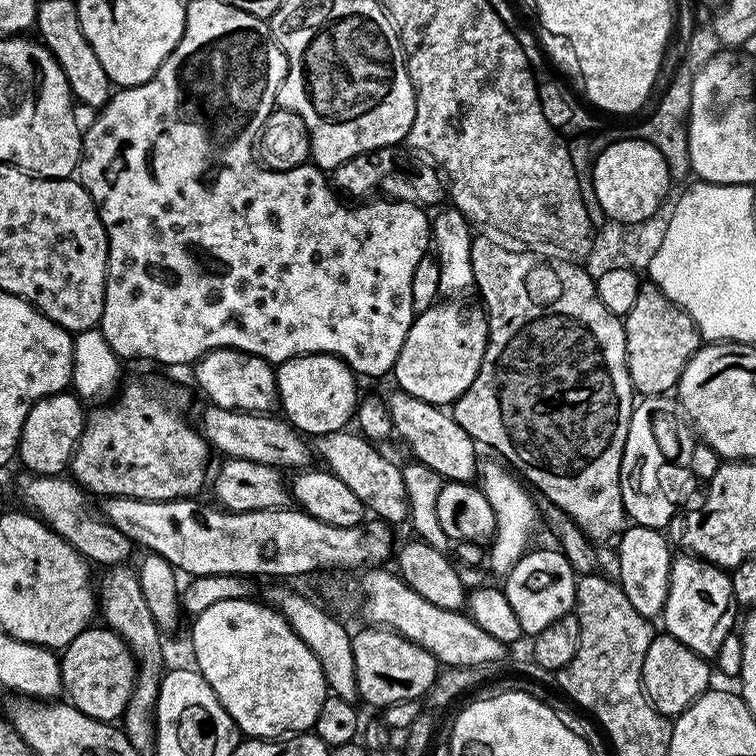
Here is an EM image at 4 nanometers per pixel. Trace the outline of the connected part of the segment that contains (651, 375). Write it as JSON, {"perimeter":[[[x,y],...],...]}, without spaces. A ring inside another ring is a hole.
{"perimeter":[[[655,286],[641,287],[634,306],[623,317],[628,351],[628,373],[632,387],[641,397],[671,393],[680,380],[686,362],[702,347],[696,323],[665,292]]]}

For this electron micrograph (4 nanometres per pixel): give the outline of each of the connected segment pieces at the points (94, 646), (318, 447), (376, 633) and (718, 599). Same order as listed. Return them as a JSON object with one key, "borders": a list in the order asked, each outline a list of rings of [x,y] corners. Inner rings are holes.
{"borders":[[[[89,626],[74,642],[62,649],[60,673],[63,691],[73,708],[95,720],[121,719],[132,697],[136,681],[136,660],[124,639],[107,626]]],[[[340,429],[315,437],[312,448],[315,455],[324,460],[323,465],[336,477],[342,479],[342,482],[353,491],[354,496],[362,501],[365,509],[377,519],[392,526],[407,521],[408,496],[403,469],[378,452],[378,448],[362,434],[349,429]]],[[[364,626],[352,636],[354,670],[357,671],[359,699],[387,706],[403,700],[420,700],[436,680],[438,662],[422,646],[383,626]]],[[[691,554],[677,555],[668,574],[668,593],[664,603],[663,631],[678,638],[682,646],[694,650],[694,654],[714,658],[722,641],[733,635],[732,623],[737,609],[732,599],[732,577],[725,569]],[[733,608],[733,609],[732,609]]]]}

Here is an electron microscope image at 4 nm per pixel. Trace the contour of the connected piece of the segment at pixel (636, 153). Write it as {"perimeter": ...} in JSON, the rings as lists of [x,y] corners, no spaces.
{"perimeter":[[[639,138],[613,139],[598,154],[592,171],[591,187],[596,199],[595,207],[609,221],[617,224],[637,224],[650,218],[665,207],[670,185],[666,159],[651,144]]]}

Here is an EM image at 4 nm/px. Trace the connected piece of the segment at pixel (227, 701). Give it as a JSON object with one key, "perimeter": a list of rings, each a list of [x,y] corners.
{"perimeter":[[[252,598],[220,601],[194,616],[191,622],[195,667],[206,678],[236,723],[237,729],[245,737],[284,738],[289,734],[307,733],[315,729],[318,710],[322,710],[322,702],[330,694],[322,666],[306,642],[295,633],[275,607],[267,603],[255,604],[254,601]]]}

